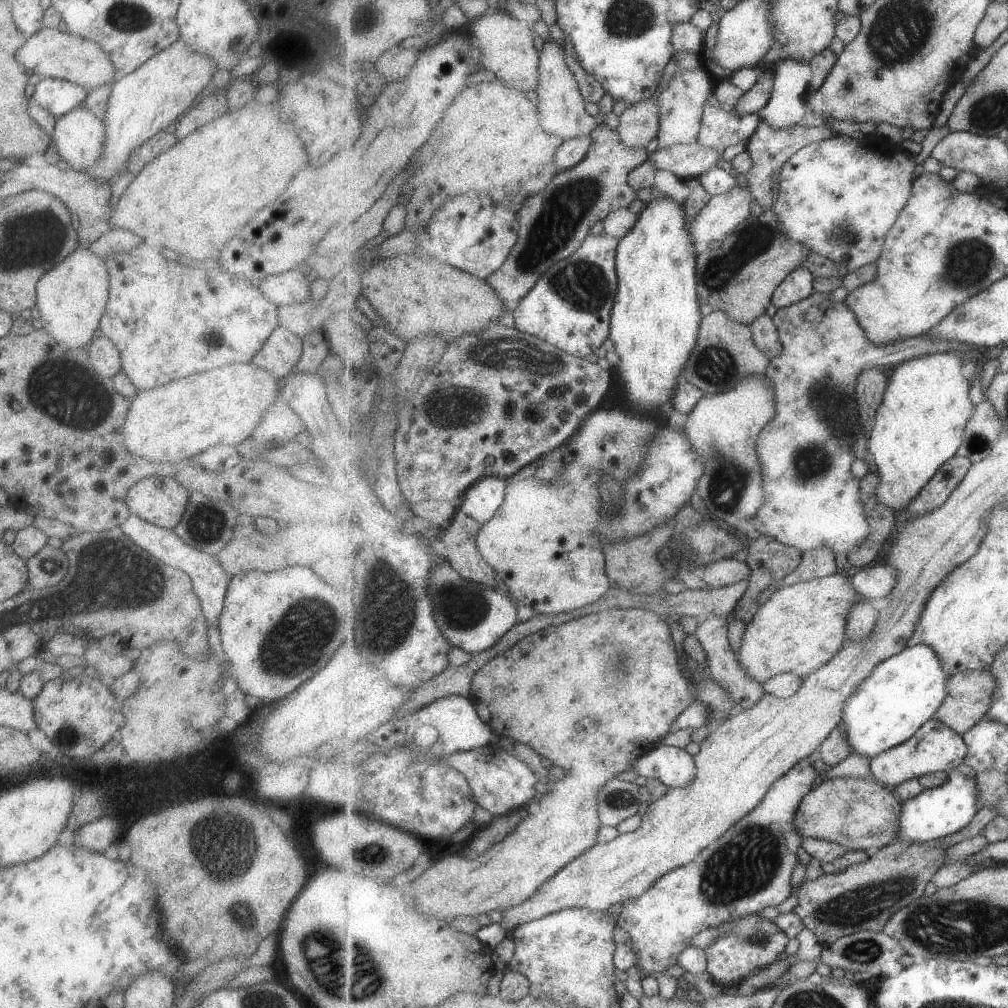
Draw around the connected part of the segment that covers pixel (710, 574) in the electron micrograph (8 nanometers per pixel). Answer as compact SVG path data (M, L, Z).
M725 558L708 563L700 576L708 587L722 588L742 582L752 574L747 562L738 558Z

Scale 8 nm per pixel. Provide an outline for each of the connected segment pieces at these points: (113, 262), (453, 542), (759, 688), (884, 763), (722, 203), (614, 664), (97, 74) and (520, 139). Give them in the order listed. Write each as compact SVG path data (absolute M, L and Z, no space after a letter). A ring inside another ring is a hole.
M137 246L129 252L113 254L105 260L105 268L109 274L109 298L99 320L99 330L119 350L121 370L136 391L189 376L199 368L207 370L231 364L231 360L247 364L279 326L278 307L263 296L255 283L221 270L185 268L177 262L167 262L157 248Z
M459 509L453 520L442 529L443 543L448 550L446 558L467 581L501 590L504 586L496 571L485 561L478 548L482 526Z
M709 613L700 618L695 636L706 653L707 663L704 668L717 680L717 683L725 686L730 696L736 701L734 714L737 714L757 705L757 702L760 702L767 693L764 690L763 684L752 680L744 670L740 668L736 660L736 652L733 652L733 648L731 648L727 630L729 630L729 622L727 622L725 618L714 613Z
M931 718L910 740L873 759L871 775L881 785L895 791L901 784L927 774L954 772L965 764L969 750L963 735L958 734L942 721Z
M740 184L729 193L713 195L711 201L687 226L690 240L694 242L697 254L709 249L713 242L725 240L745 220L751 217L751 200L755 199L750 186L740 188Z
M612 609L600 611L599 614L589 614L583 618L574 619L560 625L552 625L550 628L539 630L524 640L521 640L516 646L513 646L505 654L497 656L491 660L479 673L475 674L473 682L472 696L469 700L474 705L474 709L479 718L485 722L495 733L501 737L510 737L515 741L527 744L540 757L545 756L551 762L569 762L569 770L573 770L571 778L569 778L569 786L561 790L561 796L557 794L557 798L553 802L549 802L551 806L545 808L541 814L533 814L519 827L507 836L500 844L493 846L488 852L479 855L473 860L469 860L465 856L446 856L442 860L435 862L428 870L425 870L421 876L413 879L413 898L415 898L415 908L421 914L427 916L439 916L439 920L445 918L457 918L457 916L477 917L481 914L489 914L492 910L511 909L512 907L521 905L535 895L543 884L547 883L560 872L567 864L570 864L575 858L583 855L583 852L590 850L598 844L598 830L601 828L602 820L598 812L598 793L601 788L620 772L630 771L631 764L643 757L644 754L657 747L657 740L661 736L667 736L667 732L672 728L671 724L677 720L677 716L685 710L693 702L693 690L690 684L691 678L684 674L682 664L678 654L670 623L664 620L663 616L654 611L646 609Z
M41 28L35 36L27 37L26 42L15 52L15 60L27 70L35 72L39 78L65 80L87 92L109 85L117 79L110 57L95 42L81 39L69 32L60 32L57 28Z
M498 78L491 82L467 86L446 111L446 116L434 129L429 141L409 163L411 169L415 164L417 166L414 168L414 175L409 177L400 188L401 202L405 201L408 213L404 231L427 229L434 213L437 213L448 201L472 191L490 197L495 204L505 206L515 214L522 210L530 197L544 192L558 175L554 157L564 141L561 137L552 136L542 130L535 105L527 92L510 89Z

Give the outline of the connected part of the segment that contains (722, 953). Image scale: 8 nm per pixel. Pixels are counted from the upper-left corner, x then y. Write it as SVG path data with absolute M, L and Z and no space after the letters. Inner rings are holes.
M751 914L717 926L721 932L715 941L705 948L708 970L713 981L724 986L740 986L749 976L758 974L776 964L789 944L789 936L771 919L760 914Z

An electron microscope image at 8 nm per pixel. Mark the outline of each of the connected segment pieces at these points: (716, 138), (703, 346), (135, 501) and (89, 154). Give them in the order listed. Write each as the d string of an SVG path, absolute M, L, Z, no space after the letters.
M714 92L711 94L709 99L713 105L707 105L704 108L702 130L699 132L697 142L705 147L725 150L725 148L740 142L742 118L736 114L735 110L721 106L717 102Z
M714 310L703 318L697 345L682 375L705 395L724 394L746 379L766 377L771 360L769 354L755 345L749 325L731 319L723 310Z
M152 475L135 482L124 501L130 515L165 529L173 529L187 505L187 490L170 477Z
M81 105L55 120L51 145L57 149L59 157L69 164L69 168L79 171L100 158L104 139L104 125L101 120Z

